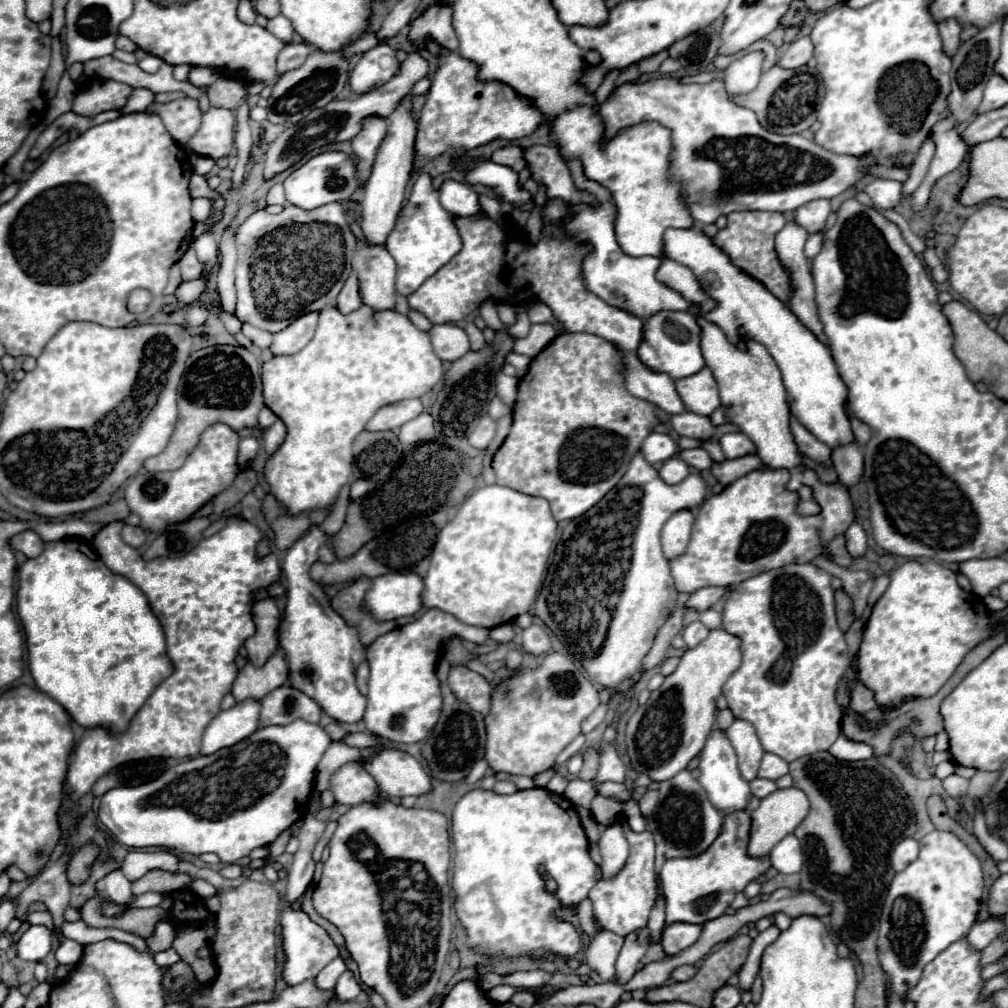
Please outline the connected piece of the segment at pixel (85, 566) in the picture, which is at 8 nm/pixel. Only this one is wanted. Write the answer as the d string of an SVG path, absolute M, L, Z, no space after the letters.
M85 538L45 542L37 558L27 558L19 566L17 616L27 636L29 672L37 688L57 700L85 728L89 724L113 724L117 732L125 730L133 712L149 698L149 692L169 676L165 634L145 594L123 576L111 572Z

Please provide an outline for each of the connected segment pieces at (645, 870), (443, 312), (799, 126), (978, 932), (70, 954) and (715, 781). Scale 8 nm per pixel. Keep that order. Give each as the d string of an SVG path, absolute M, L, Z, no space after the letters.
M619 818L617 824L623 826L625 838L631 846L631 854L627 858L625 868L613 880L599 880L591 888L589 900L593 902L595 922L603 930L611 930L619 936L627 936L635 930L645 928L649 912L651 912L651 908L659 896L657 878L655 878L655 840L653 840L653 834L647 830L645 832L633 832L625 818Z
M485 216L457 218L455 224L463 240L461 252L409 296L409 306L425 314L433 324L459 322L489 298L511 304L541 300L569 332L589 332L611 344L621 344L621 348L629 348L629 352L639 348L643 340L643 320L625 316L625 312L617 312L617 308L609 308L609 304L601 304L597 296L585 292L585 284L581 284L581 264L577 264L577 252L573 252L569 244L553 244L553 240L541 238L533 246L517 228L505 234L497 222Z
M773 66L771 70L763 72L759 86L755 90L747 94L731 96L731 100L737 106L753 110L763 128L777 134L797 134L811 128L811 124L817 120L815 108L819 102L819 86L821 86L821 76L817 68L801 66L795 70L785 70L781 66Z
M987 918L985 922L975 922L969 936L967 936L969 948L983 950L989 942L993 942L997 936L1001 936L1003 930L1005 930L1005 926L995 918Z
M61 938L59 946L55 950L55 956L61 966L71 966L71 964L77 964L81 952L83 952L83 946L79 942L69 940L69 938Z
M711 730L707 736L707 742L699 754L699 782L705 788L711 804L719 810L719 812L733 812L737 808L747 808L749 798L751 798L751 790L749 790L749 782L741 778L739 768L737 768L737 756L735 750L731 746L731 742L727 740L723 730Z

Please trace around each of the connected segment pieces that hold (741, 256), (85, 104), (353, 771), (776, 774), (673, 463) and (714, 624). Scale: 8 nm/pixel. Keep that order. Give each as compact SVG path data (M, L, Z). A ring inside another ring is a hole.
M731 212L727 216L727 228L719 230L713 238L715 244L729 254L731 262L739 266L743 272L755 276L759 282L767 286L767 290L777 296L779 300L787 302L791 296L791 280L789 272L781 266L777 252L775 252L775 234L785 226L785 216L781 212Z
M87 78L85 86L79 86L75 94L73 112L79 116L97 116L105 110L121 110L129 100L133 88L123 82L103 80L103 78Z
M349 762L341 766L329 780L329 790L339 804L361 804L361 800L371 800L375 792L375 780L359 762Z
M767 752L761 760L761 768L759 768L759 776L761 778L769 778L769 780L777 780L781 776L785 776L789 772L789 764L785 760L781 760L777 754Z
M671 458L661 466L659 474L667 484L679 484L689 476L689 466L681 458Z
M703 610L701 612L701 616L699 616L699 622L703 622L709 630L713 630L713 628L719 628L721 626L721 614L719 612L715 612L715 610Z

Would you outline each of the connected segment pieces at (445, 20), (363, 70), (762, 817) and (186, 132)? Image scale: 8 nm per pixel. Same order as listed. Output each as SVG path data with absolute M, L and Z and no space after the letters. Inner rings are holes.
M435 4L427 8L425 14L411 24L409 38L413 42L415 42L415 34L419 34L421 38L431 36L439 46L445 46L445 48L453 48L453 50L459 48L457 34L453 32L453 26L451 26L451 12L445 4Z
M379 44L367 50L353 68L349 78L351 90L355 94L361 94L369 92L369 88L379 88L397 74L397 68L399 60L395 56L395 50L389 44Z
M783 788L765 796L759 808L751 812L753 828L751 828L751 840L749 840L749 854L751 856L769 854L773 844L777 844L777 840L785 838L789 832L793 832L801 824L801 820L807 816L807 812L809 812L809 800L805 792L799 788Z
M187 96L181 100L167 102L167 104L151 104L147 112L157 114L163 120L167 132L179 144L189 140L189 136L193 136L193 132L197 132L197 128L201 126L199 100L193 100Z

